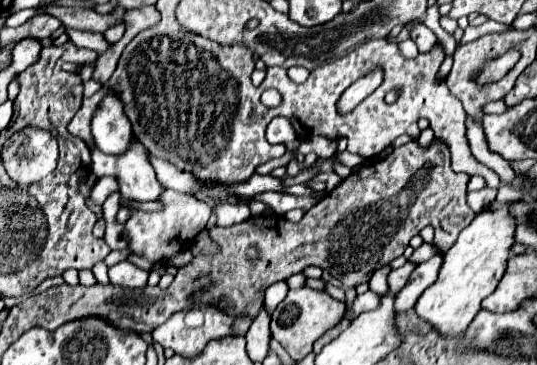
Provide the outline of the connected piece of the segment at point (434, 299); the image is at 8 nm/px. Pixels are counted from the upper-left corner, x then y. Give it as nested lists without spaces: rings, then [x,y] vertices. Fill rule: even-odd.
[[[509,207],[481,211],[469,227],[465,227],[455,245],[445,253],[443,267],[437,281],[423,291],[415,309],[421,319],[431,321],[431,325],[445,337],[463,333],[473,321],[475,313],[481,309],[481,301],[495,291],[499,285],[507,261],[511,257],[511,247],[515,243],[515,217],[511,217]]]

